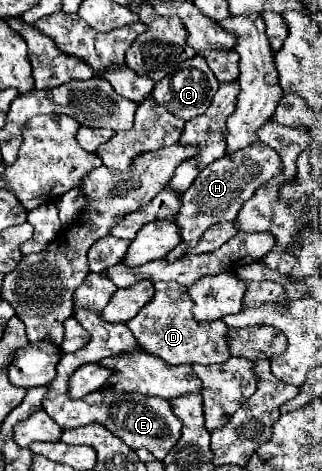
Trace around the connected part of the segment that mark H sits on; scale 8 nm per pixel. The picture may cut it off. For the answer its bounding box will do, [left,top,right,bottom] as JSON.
[175,142,283,250]

